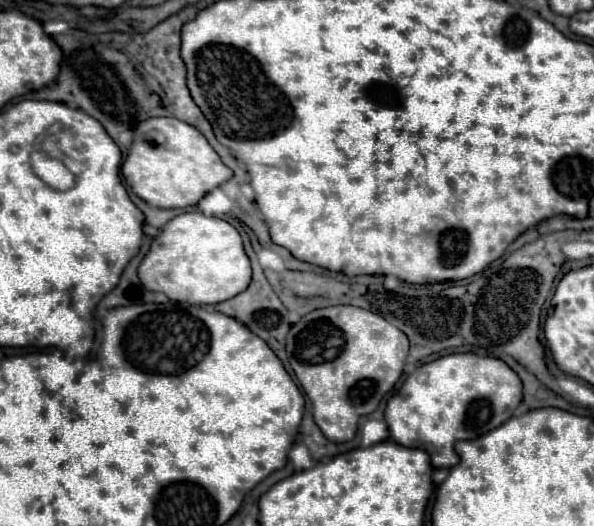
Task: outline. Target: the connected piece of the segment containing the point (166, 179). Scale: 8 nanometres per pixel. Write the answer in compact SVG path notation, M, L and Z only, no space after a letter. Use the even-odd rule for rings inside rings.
M152 117L134 129L134 141L122 163L122 175L130 189L160 209L184 209L196 205L208 191L232 177L206 137L192 125L174 117Z

